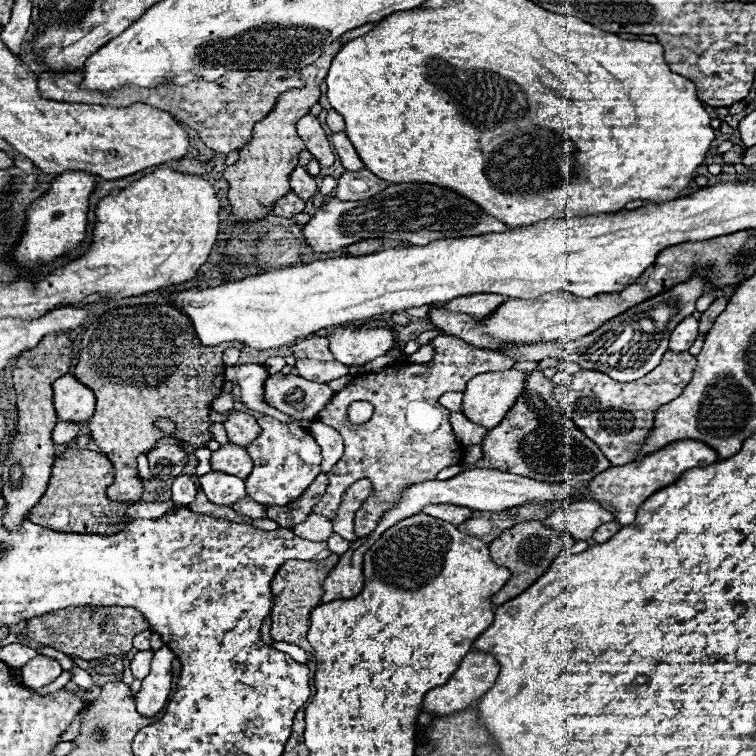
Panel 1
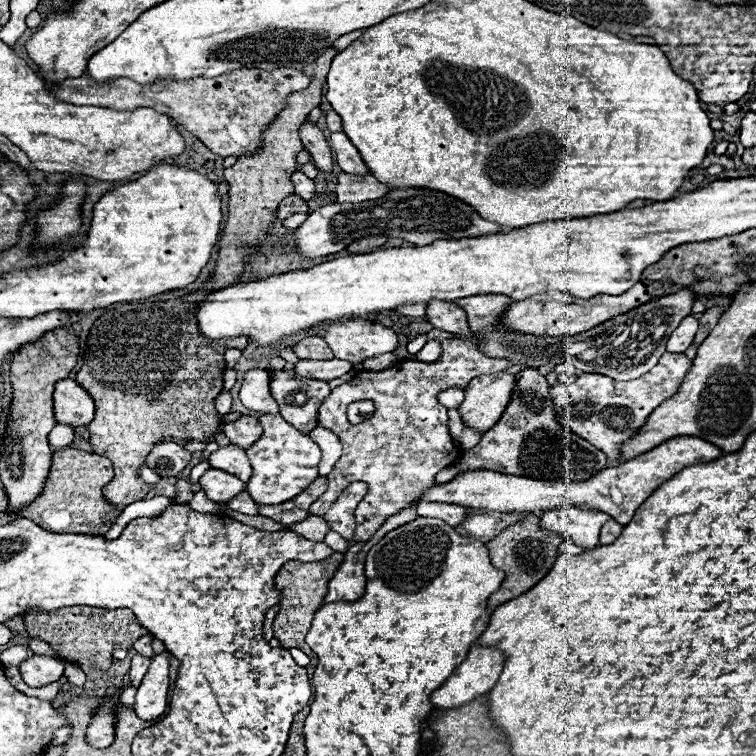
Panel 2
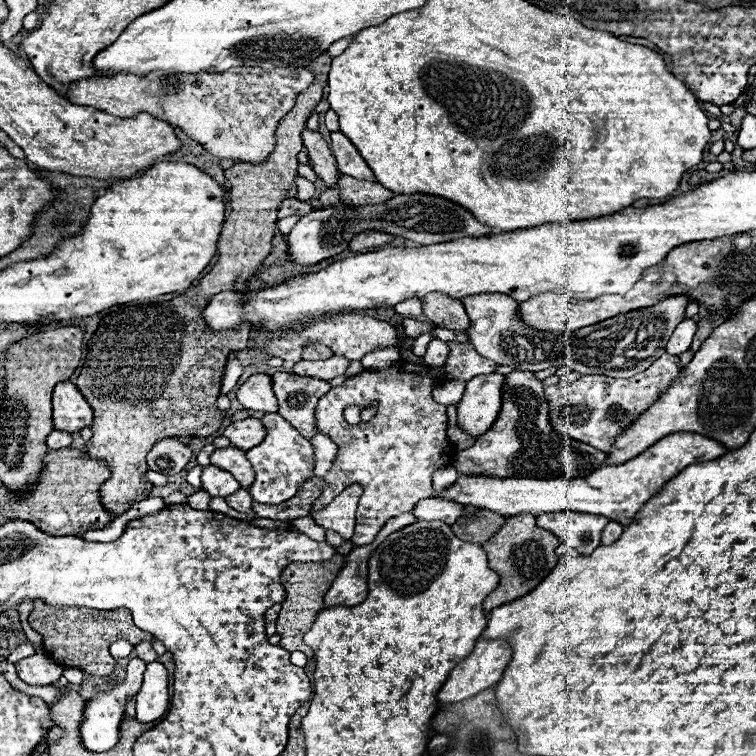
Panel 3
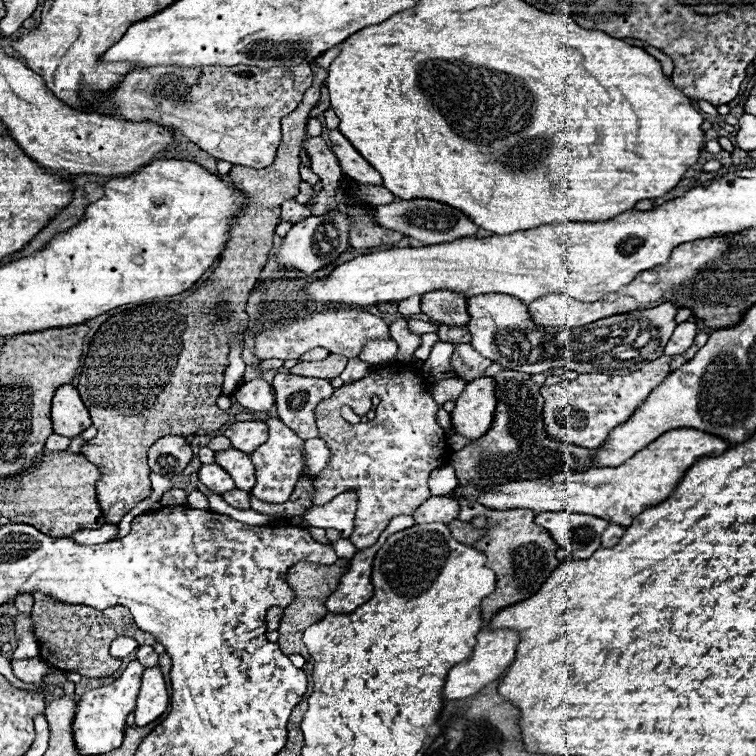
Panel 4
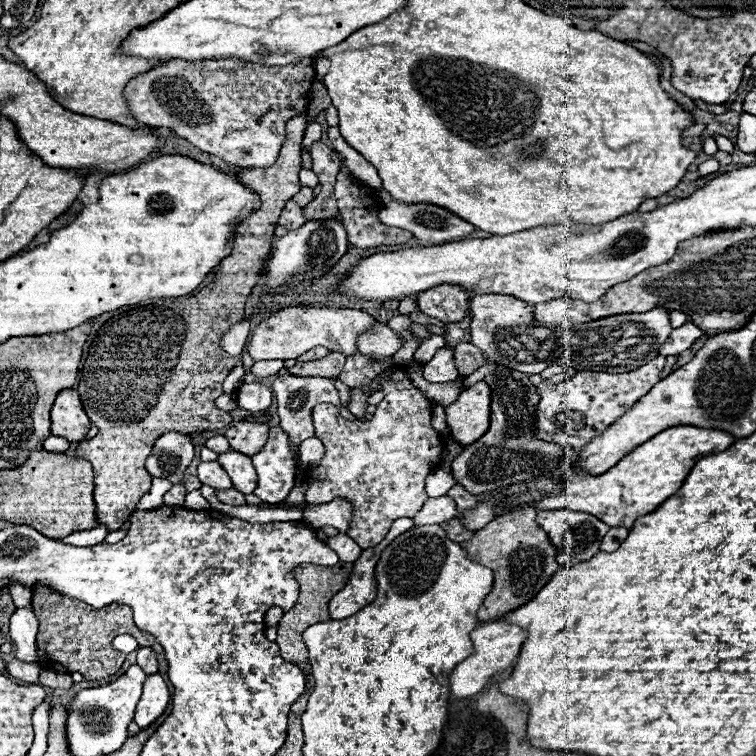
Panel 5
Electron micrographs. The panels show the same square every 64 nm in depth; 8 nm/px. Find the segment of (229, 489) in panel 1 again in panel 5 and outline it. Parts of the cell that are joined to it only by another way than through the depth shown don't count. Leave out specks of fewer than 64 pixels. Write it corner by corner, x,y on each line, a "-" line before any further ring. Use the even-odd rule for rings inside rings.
202,462
198,466
198,478
202,484
212,486
214,490
228,490
232,488
230,476
224,472
224,468
220,468
218,462

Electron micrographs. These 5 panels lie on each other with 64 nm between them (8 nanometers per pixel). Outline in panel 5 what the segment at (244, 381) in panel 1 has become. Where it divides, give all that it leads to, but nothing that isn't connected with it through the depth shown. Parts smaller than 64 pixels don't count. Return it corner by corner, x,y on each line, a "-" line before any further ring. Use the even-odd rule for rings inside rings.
260,382
242,384
236,392
236,402
248,412
264,412
272,404
272,390

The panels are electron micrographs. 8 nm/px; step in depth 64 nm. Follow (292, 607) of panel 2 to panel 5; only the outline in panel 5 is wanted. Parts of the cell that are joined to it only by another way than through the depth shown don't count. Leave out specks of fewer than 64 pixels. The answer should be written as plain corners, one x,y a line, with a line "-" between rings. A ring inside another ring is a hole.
338,562
334,566
316,566
316,564
300,564
294,568
294,578
300,584
300,596
298,602
294,604
292,610
288,610
280,624
278,624
278,638
276,644
280,646
280,654
284,660
288,662
298,662
300,668
304,670
304,674
310,674
308,670
308,648
302,640
302,632
316,624
316,622
324,622
330,618
328,614
328,600
344,586
344,580
352,574
352,564
350,562

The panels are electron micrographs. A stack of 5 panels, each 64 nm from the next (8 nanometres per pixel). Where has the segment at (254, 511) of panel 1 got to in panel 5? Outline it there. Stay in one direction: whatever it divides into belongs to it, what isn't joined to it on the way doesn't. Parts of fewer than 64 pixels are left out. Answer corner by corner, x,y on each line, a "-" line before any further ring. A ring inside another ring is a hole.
230,488
228,492
216,492
218,494
218,500
224,502
224,504
230,504
230,506
244,506
246,500
244,500
244,494
242,492
236,492
234,488

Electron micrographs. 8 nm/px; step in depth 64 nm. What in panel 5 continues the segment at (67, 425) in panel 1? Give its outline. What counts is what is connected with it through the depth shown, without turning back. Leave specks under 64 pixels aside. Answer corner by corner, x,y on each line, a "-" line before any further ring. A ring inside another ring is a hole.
48,436
44,440
44,450
48,452
66,452
68,450
68,440
66,438
60,438
60,436

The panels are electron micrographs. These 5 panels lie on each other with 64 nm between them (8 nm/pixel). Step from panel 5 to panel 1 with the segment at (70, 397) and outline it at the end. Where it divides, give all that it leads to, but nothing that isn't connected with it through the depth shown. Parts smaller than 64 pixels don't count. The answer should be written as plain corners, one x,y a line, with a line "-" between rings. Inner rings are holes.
66,374
58,378
52,384
52,388
54,388
54,408
60,420
76,420
76,422
90,420
96,396
88,386
78,382
72,374

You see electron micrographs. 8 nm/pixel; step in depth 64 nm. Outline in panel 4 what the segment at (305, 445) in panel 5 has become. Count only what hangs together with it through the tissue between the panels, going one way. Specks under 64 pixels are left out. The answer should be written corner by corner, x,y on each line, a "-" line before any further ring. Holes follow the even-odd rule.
312,438
306,440
306,456
308,456
308,474
318,476
330,460
330,448
322,438

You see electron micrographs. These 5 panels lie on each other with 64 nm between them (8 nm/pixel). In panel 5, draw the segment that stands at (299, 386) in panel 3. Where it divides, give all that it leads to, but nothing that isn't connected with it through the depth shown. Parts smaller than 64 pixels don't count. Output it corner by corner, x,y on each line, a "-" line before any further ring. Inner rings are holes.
282,374
274,380
272,384
272,390
274,390
274,396
278,400
278,416
280,416
280,426
284,428
284,432
288,432
288,436
292,436
292,444
296,444
296,450
298,450
298,444
306,438
312,438
314,436
314,426
312,426
312,408
320,402
332,402
332,404
338,404
338,390
334,388
334,380
332,378
304,378
304,376
292,376
292,374

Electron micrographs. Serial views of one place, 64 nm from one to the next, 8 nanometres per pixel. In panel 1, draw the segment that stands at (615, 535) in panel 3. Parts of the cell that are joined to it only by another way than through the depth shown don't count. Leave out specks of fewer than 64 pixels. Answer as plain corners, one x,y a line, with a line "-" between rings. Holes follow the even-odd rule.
608,522
608,524
600,526
600,528
592,534
592,540
594,540
596,544
602,544
602,542
610,540
618,530
620,530
620,524
618,524
618,522

